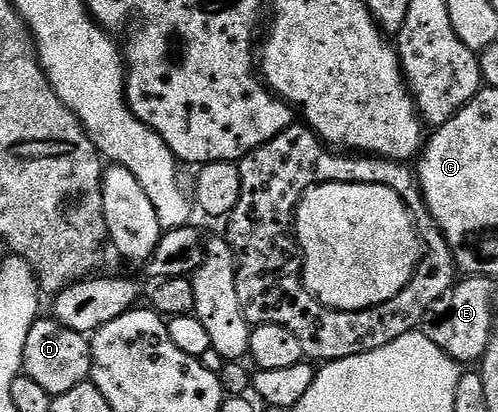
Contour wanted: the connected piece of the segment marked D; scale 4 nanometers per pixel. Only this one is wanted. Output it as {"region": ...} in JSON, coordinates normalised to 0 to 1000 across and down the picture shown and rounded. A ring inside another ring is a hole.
{"region":[[[104,767],[76,769],[54,816],[48,905],[70,932],[94,942],[102,959],[143,951],[159,932],[181,925],[187,903],[187,842],[173,813],[135,796]],[[92,769],[92,772],[90,772]]]}

